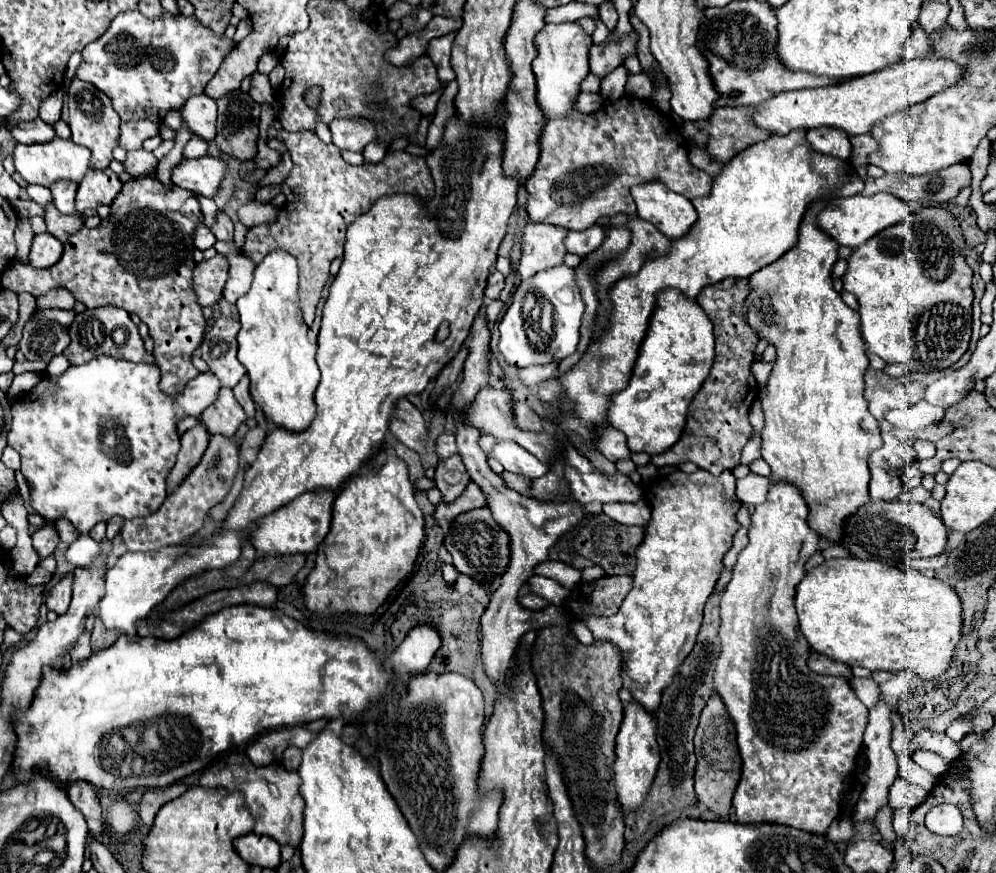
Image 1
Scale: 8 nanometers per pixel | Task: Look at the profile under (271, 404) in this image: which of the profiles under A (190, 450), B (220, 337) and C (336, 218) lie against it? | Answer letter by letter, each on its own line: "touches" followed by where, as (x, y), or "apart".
A: apart
B: touches (237, 356)
C: touches (298, 279)

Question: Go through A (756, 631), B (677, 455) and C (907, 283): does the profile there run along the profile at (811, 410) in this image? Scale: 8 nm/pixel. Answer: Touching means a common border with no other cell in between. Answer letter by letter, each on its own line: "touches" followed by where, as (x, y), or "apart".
A: touches (805, 503)
B: touches (747, 310)
C: touches (861, 332)

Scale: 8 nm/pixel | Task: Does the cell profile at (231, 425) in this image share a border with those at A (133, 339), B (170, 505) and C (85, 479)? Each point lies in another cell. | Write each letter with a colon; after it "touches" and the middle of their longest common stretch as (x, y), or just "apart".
A: apart
B: touches (223, 436)
C: touches (212, 403)

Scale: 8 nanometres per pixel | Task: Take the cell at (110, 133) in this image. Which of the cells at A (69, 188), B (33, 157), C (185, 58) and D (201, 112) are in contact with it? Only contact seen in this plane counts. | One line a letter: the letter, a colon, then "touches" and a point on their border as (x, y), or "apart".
A: apart
B: touches (87, 149)
C: touches (103, 93)
D: apart

